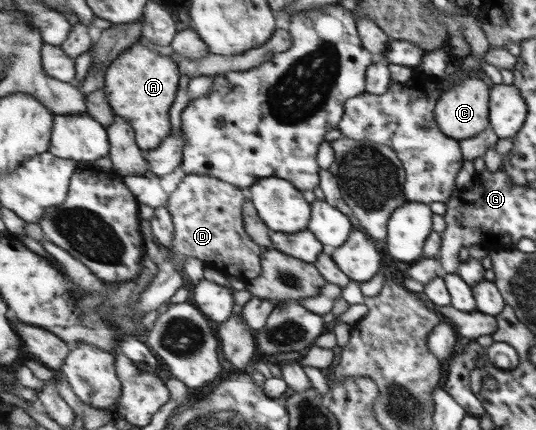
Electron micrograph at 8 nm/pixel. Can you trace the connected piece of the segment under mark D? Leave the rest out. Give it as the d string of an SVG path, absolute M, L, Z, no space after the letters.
M185 175L176 190L170 194L168 203L175 230L174 240L169 248L172 254L158 265L159 273L151 286L143 292L137 305L129 304L131 311L136 314L162 311L169 304L169 299L177 293L177 289L185 285L185 259L190 257L196 257L245 282L259 278L262 275L262 255L265 250L256 241L252 241L245 231L243 203L248 197L247 190L217 176Z

